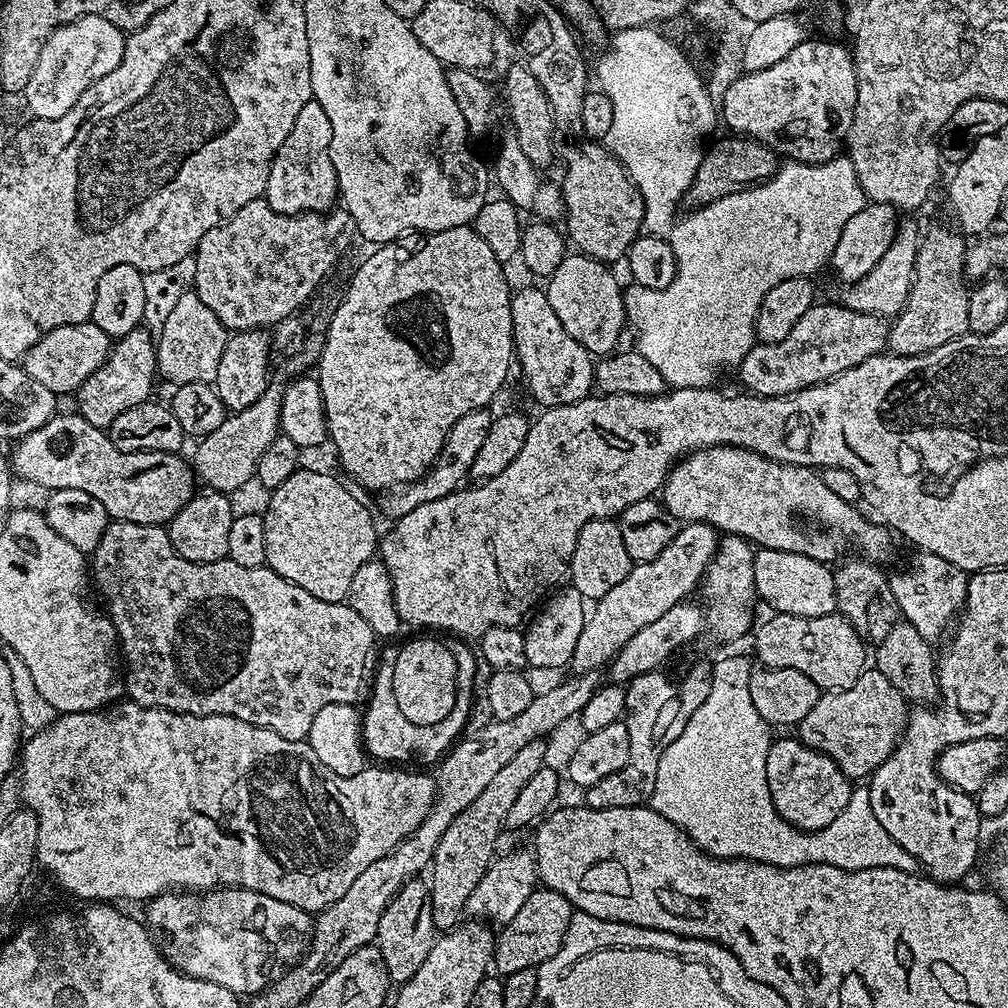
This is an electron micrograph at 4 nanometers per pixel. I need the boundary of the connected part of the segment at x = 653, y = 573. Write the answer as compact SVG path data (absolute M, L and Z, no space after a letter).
M685 523L680 533L672 539L670 546L658 554L658 558L633 563L630 574L608 591L602 599L595 601L587 613L582 634L578 634L578 646L574 646L574 654L570 665L573 673L595 672L611 665L612 659L642 630L642 626L662 618L666 610L674 605L687 601L688 596L699 589L704 573L710 562L716 557L718 543L717 529L711 524Z

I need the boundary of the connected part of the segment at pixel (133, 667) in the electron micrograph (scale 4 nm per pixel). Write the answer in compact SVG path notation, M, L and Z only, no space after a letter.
M112 520L108 529L102 534L102 542L98 542L95 552L91 553L90 576L94 581L95 591L97 588L108 603L106 612L112 617L112 625L116 628L118 648L122 653L124 691L127 699L138 706L161 708L191 716L229 716L270 730L282 738L307 740L310 726L314 726L314 717L325 706L356 704L359 701L360 691L363 688L365 691L364 671L368 668L368 655L372 652L372 640L374 641L374 633L370 630L370 626L366 626L366 621L348 603L322 602L322 598L314 598L314 594L306 594L302 586L294 586L294 582L282 578L270 567L238 566L238 562L227 558L201 564L190 562L172 549L167 527Z

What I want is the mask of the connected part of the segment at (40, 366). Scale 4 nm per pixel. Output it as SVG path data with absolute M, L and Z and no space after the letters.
M67 324L58 326L44 335L22 357L22 367L30 378L42 382L46 390L57 394L75 393L108 356L110 338L97 324Z

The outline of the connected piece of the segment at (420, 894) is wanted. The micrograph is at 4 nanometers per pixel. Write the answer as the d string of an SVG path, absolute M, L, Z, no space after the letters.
M423 879L408 880L394 894L390 906L382 910L382 918L378 921L378 934L374 944L380 949L382 962L386 962L389 981L399 986L414 978L418 966L426 962L426 954L430 954L438 930L434 926L432 907L430 906L429 885Z

